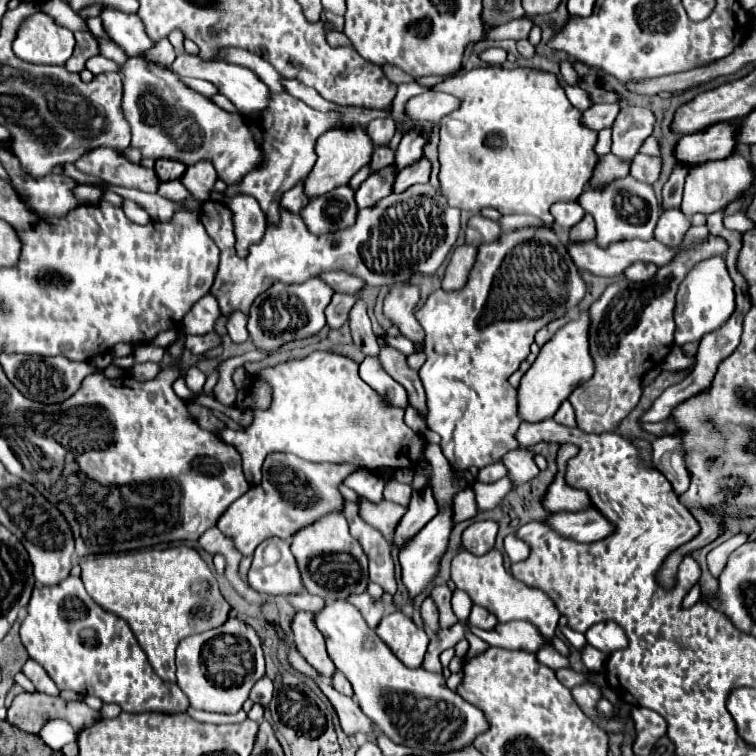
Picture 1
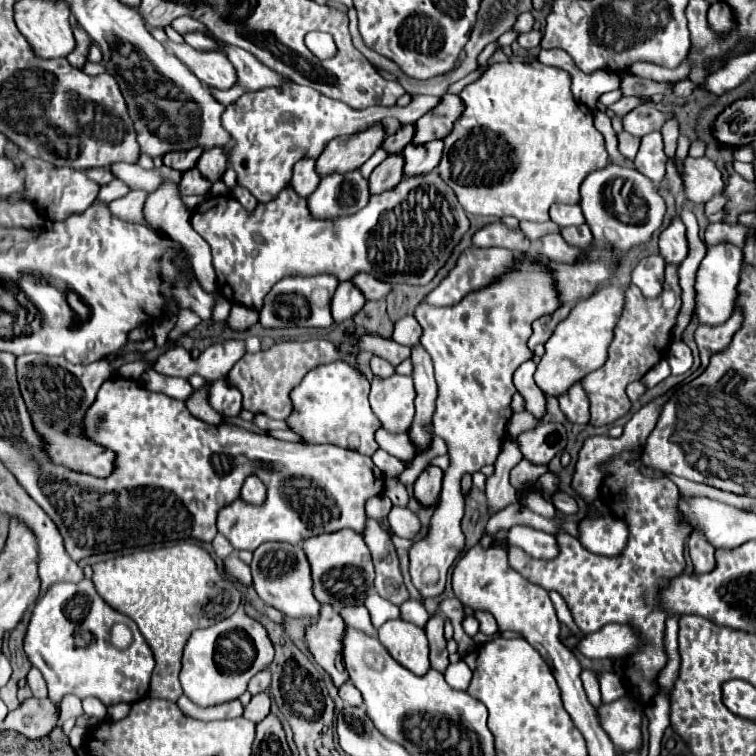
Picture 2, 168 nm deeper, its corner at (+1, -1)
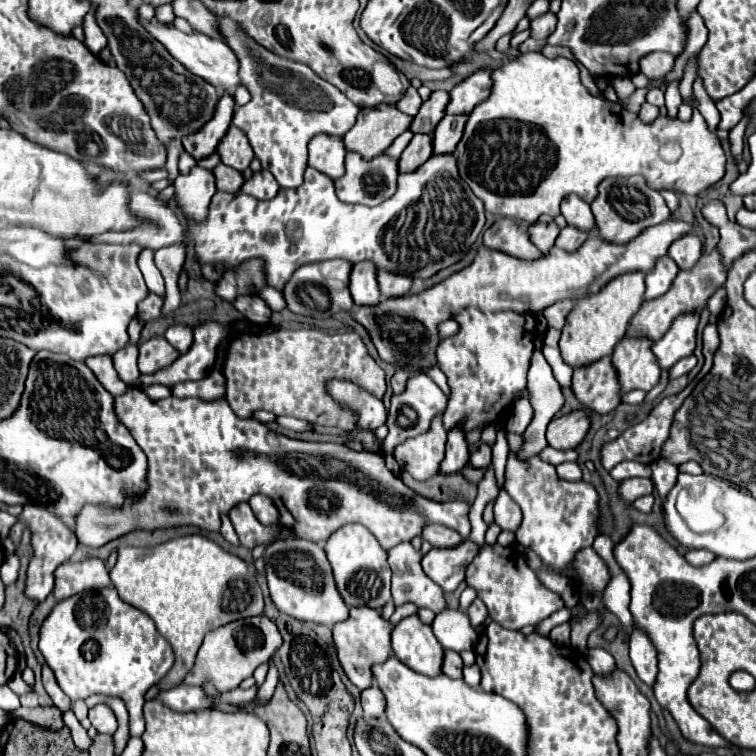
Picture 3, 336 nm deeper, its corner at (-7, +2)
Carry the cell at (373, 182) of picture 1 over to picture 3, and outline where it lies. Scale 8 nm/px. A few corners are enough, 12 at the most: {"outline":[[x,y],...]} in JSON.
{"outline":[[416,134],[400,156],[400,172],[432,156],[432,134]]}

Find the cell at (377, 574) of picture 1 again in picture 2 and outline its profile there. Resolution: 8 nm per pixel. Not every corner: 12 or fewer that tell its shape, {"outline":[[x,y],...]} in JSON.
{"outline":[[376,519],[362,537],[376,567],[376,591],[394,605],[408,599],[396,549]]}

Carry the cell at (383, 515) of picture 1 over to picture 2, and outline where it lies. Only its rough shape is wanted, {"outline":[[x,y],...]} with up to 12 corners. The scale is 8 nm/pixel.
{"outline":[[392,507],[388,525],[398,537],[412,539],[420,529],[408,507]]}

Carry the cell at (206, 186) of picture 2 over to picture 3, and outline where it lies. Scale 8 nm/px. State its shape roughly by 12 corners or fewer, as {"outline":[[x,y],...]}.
{"outline":[[230,166],[214,168],[216,188],[222,192],[238,192],[244,176]]}

